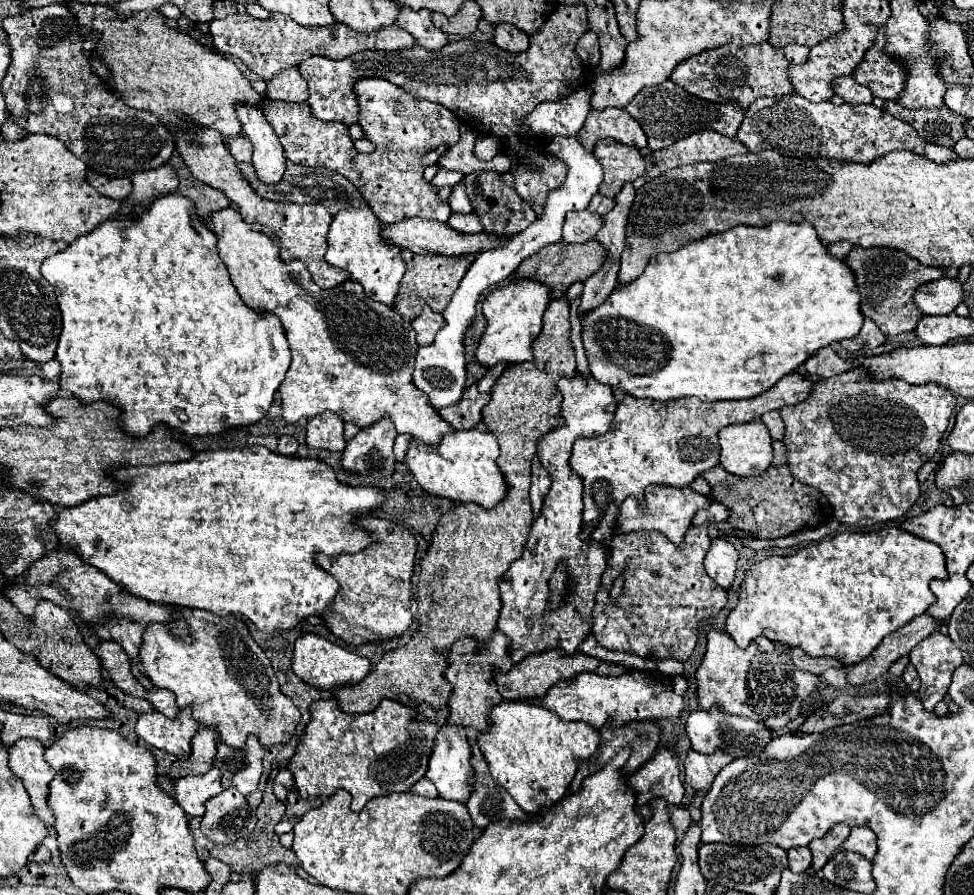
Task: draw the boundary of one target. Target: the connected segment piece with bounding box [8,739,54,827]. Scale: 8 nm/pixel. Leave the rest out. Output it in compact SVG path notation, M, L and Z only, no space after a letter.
M22 739L16 741L10 749L8 767L24 781L24 787L30 795L36 815L48 825L54 825L54 815L46 805L48 783L54 777L54 769L44 761L44 745L40 741Z

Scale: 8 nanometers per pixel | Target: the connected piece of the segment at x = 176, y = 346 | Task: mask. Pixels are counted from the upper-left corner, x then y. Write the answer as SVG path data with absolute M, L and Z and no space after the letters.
M170 193L160 199L154 199L142 213L138 213L138 217L116 215L112 219L106 219L102 221L102 225L98 225L90 233L70 243L64 251L58 251L56 255L46 257L46 263L42 263L42 275L54 287L54 293L62 311L62 325L64 325L58 341L58 349L56 349L56 359L62 365L62 373L60 373L62 389L70 391L82 403L108 401L118 405L122 409L120 425L122 429L128 429L128 433L134 437L144 437L156 423L166 423L168 427L180 429L188 435L212 435L230 427L252 425L260 421L268 413L274 393L288 371L290 347L278 315L258 313L240 299L234 283L230 281L226 265L218 257L216 243L218 241L214 231L210 231L198 217L194 201L180 193Z

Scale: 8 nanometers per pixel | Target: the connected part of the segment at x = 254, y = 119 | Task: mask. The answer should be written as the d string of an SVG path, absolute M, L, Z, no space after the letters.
M238 103L236 113L244 133L254 145L252 163L256 167L258 179L262 179L264 183L278 183L284 175L284 161L286 161L278 135L266 121L262 109L250 107L250 105L246 107Z

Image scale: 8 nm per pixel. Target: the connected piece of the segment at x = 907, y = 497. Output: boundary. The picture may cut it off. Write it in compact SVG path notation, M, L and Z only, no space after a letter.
M852 369L830 379L820 379L806 401L780 409L786 425L782 443L786 445L790 471L798 481L820 489L830 501L836 513L834 517L854 527L870 527L898 519L916 503L920 497L916 473L938 451L940 437L956 407L956 397L936 383L910 385L900 379L874 381L864 375Z

